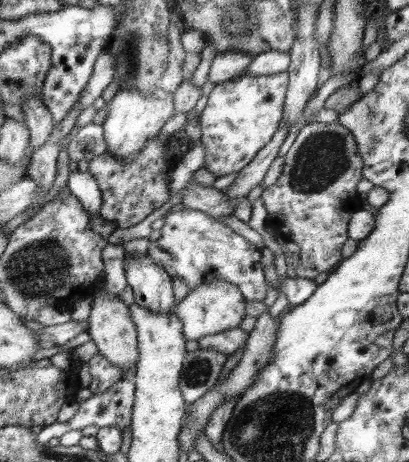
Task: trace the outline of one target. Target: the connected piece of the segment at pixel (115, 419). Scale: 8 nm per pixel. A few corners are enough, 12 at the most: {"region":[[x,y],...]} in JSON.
{"region":[[123,378],[81,402],[69,422],[36,435],[39,444],[87,426],[130,426],[135,384]]}

